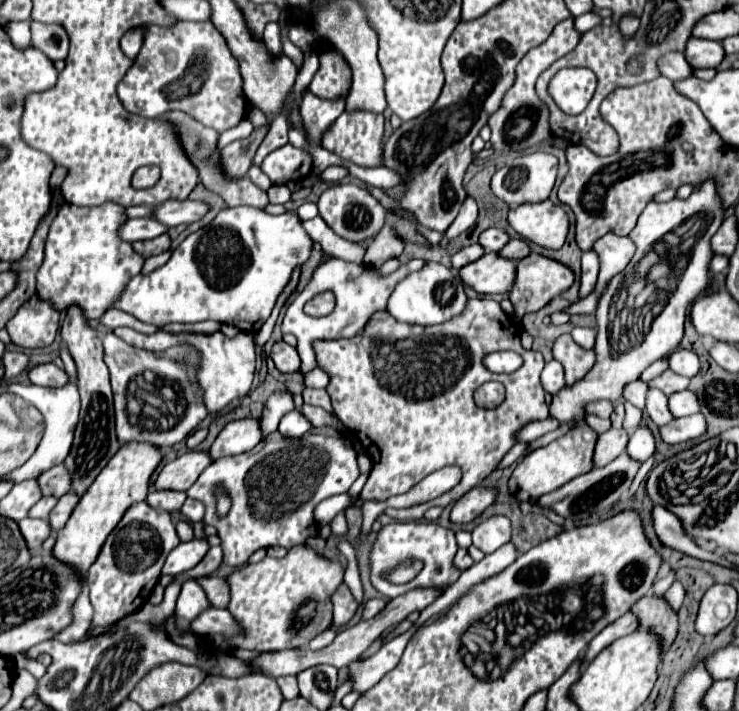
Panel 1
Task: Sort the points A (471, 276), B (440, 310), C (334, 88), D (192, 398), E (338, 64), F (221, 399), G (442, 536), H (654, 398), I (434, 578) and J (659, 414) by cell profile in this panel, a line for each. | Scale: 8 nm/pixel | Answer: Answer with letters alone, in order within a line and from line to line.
A
B
C E
D
F
G I
H J

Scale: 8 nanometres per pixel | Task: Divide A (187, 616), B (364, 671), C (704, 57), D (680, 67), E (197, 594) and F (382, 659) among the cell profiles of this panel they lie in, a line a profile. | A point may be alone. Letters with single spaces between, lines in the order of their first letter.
A E
B F
C
D

